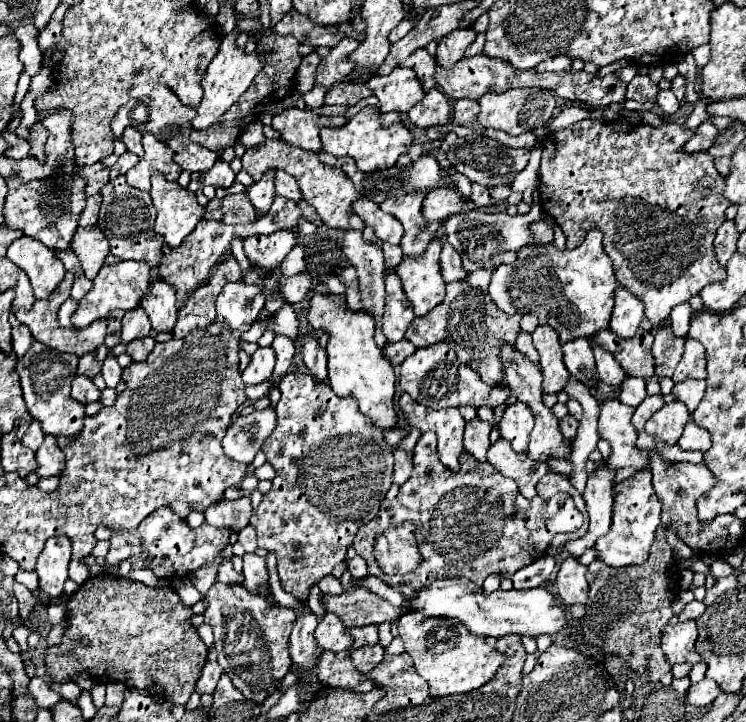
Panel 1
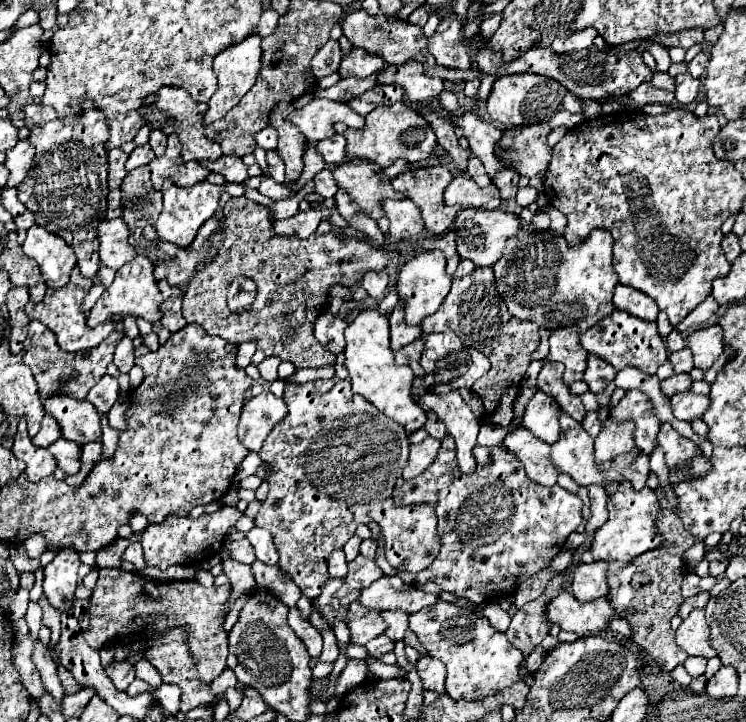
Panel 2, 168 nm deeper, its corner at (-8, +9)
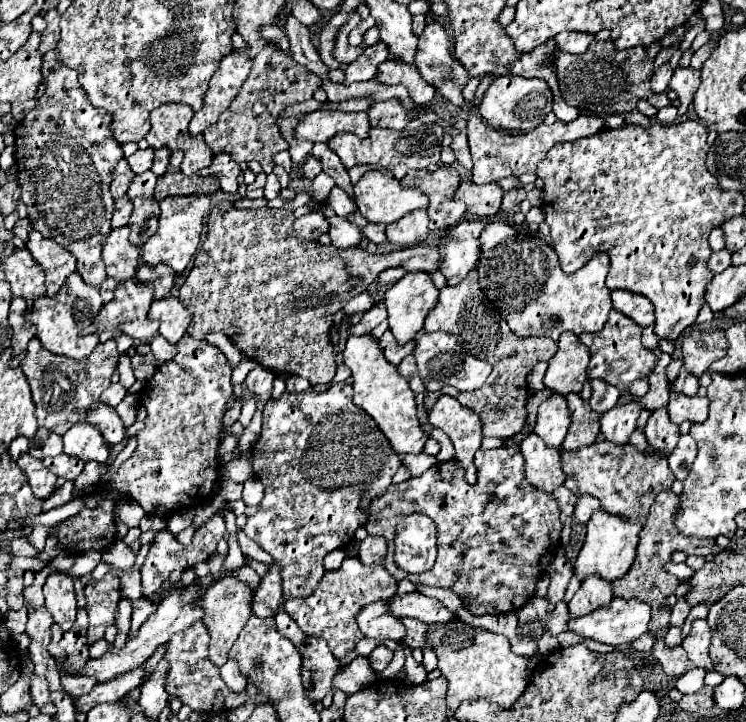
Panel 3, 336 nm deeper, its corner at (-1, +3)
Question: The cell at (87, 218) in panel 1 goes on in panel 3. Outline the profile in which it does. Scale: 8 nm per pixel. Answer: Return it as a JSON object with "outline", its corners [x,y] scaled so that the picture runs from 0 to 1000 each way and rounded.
{"outline":[[[162,273],[154,278],[154,292],[151,292],[151,303],[149,303],[149,312],[151,314],[165,314],[173,309],[173,301],[176,301],[176,292],[178,292],[178,281],[173,281],[173,273]]]}

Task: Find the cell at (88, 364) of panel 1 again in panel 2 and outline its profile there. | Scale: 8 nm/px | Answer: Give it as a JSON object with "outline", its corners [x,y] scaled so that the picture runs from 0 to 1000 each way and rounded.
{"outline":[[[54,445],[38,447],[38,467],[32,472],[32,503],[43,511],[46,525],[51,530],[54,550],[64,550],[70,544],[88,544],[102,553],[113,553],[118,539],[131,530],[131,525],[142,517],[142,508],[150,503],[153,481],[166,467],[166,461],[153,458],[147,467],[142,467],[131,481],[126,483],[107,483],[102,489],[88,489],[78,481],[72,461]]]}

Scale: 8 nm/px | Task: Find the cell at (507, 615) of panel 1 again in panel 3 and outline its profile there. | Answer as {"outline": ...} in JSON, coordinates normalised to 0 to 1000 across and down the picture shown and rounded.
{"outline":[[[822,827],[819,841],[800,843],[784,855],[765,857],[763,871],[779,882],[814,893],[838,893],[870,874],[873,841],[862,832]]]}

